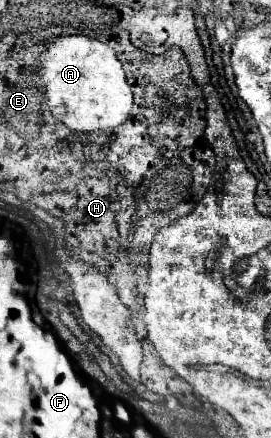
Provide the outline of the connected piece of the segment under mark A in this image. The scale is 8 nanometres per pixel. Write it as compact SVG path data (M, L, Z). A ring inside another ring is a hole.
M83 35L57 37L45 44L46 51L35 61L35 69L43 81L45 101L55 117L55 123L63 123L73 131L95 131L117 127L125 121L133 105L131 87L125 81L125 71L115 51L99 39Z

